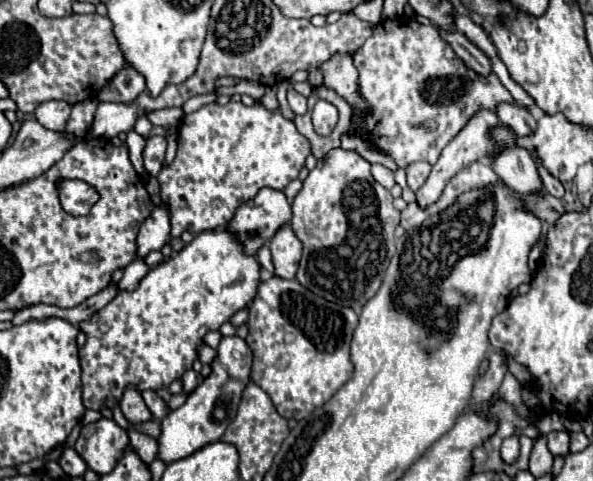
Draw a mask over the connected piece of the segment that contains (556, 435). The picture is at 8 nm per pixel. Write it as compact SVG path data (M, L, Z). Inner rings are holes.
M549 432L547 446L553 456L569 456L569 436L567 432Z

